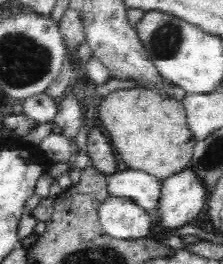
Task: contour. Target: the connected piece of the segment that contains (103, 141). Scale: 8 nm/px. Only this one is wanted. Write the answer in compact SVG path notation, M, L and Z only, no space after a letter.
M94 126L88 133L86 150L90 157L90 164L95 170L102 172L108 178L117 174L118 164L116 161L118 155L115 153L111 141L100 132L98 126Z

